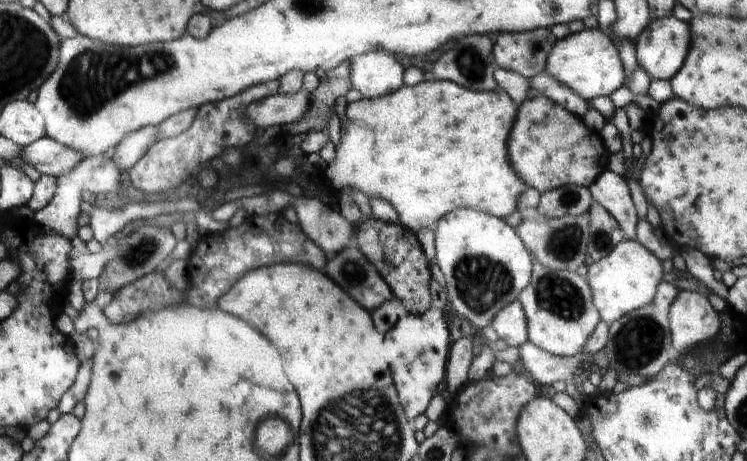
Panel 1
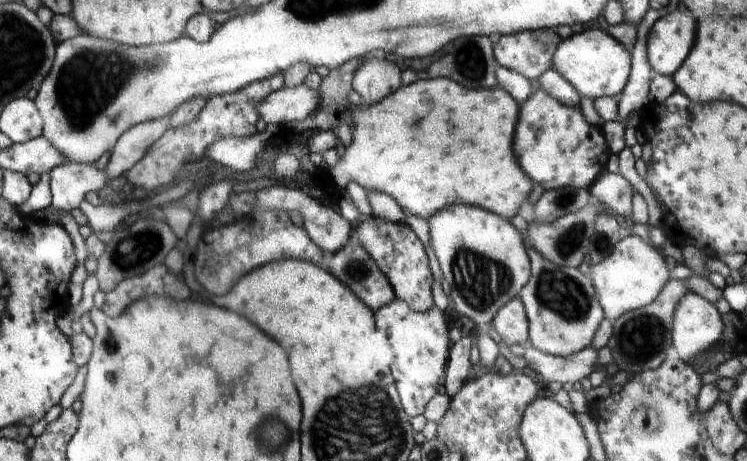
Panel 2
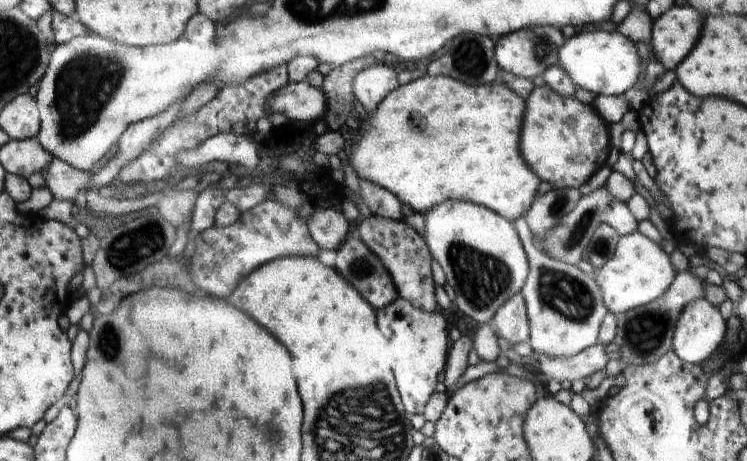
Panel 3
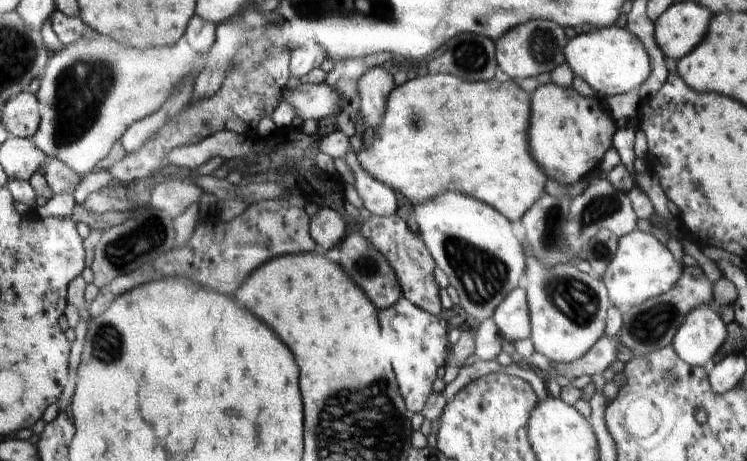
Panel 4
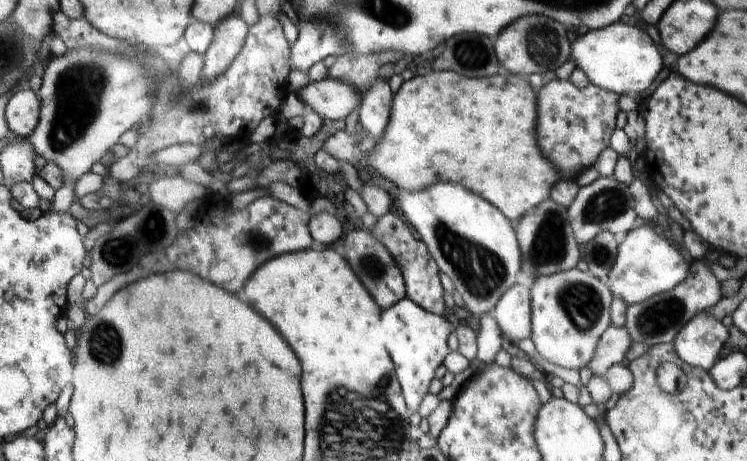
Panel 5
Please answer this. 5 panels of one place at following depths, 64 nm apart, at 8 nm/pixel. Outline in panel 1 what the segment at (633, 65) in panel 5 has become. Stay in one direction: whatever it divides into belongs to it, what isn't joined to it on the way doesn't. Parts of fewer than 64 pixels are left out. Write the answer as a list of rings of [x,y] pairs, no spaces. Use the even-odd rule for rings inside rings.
[[[598,27],[570,33],[556,41],[547,58],[544,74],[552,76],[562,86],[568,86],[574,94],[588,102],[601,96],[609,97],[626,82],[626,67],[623,66],[618,44]]]

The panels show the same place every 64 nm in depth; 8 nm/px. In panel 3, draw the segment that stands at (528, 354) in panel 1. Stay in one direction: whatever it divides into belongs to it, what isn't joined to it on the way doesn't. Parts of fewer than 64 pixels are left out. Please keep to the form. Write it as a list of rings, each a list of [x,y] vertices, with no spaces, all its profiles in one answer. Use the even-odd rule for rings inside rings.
[[[596,342],[582,353],[575,354],[568,358],[549,357],[545,354],[537,356],[536,367],[544,376],[558,382],[574,382],[588,378],[600,369],[605,368],[609,361],[605,352],[606,345]]]

